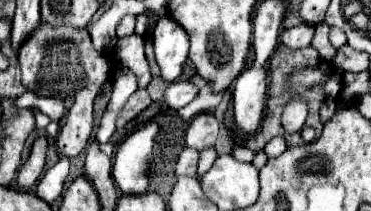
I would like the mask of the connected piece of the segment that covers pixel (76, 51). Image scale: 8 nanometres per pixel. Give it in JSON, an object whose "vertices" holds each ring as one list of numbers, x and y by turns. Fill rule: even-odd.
{"vertices":[[39,22,39,26,23,40,19,48,19,66,23,84,37,96,49,98,75,98,68,110,67,120,57,136,57,146,63,156,77,156,93,130,93,98,109,80,111,64,105,55,93,52,89,32,73,26,51,26],[81,118,81,121,78,120]]}

